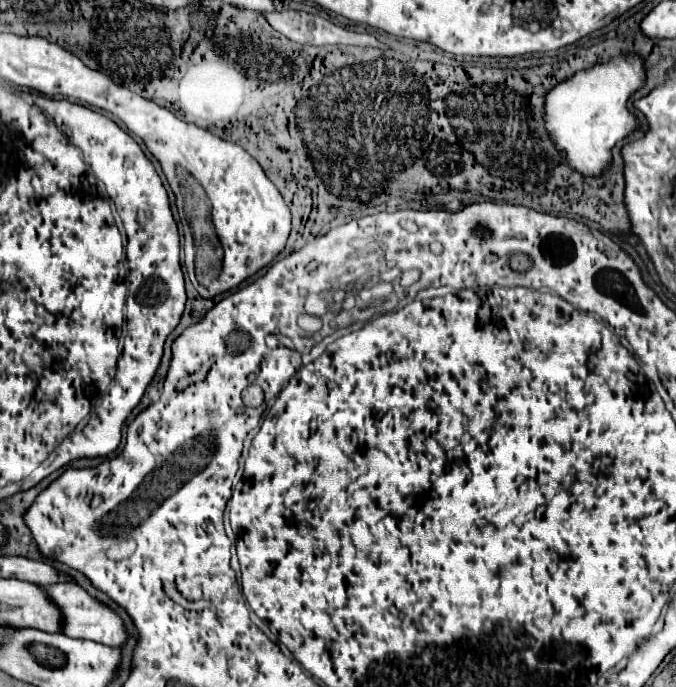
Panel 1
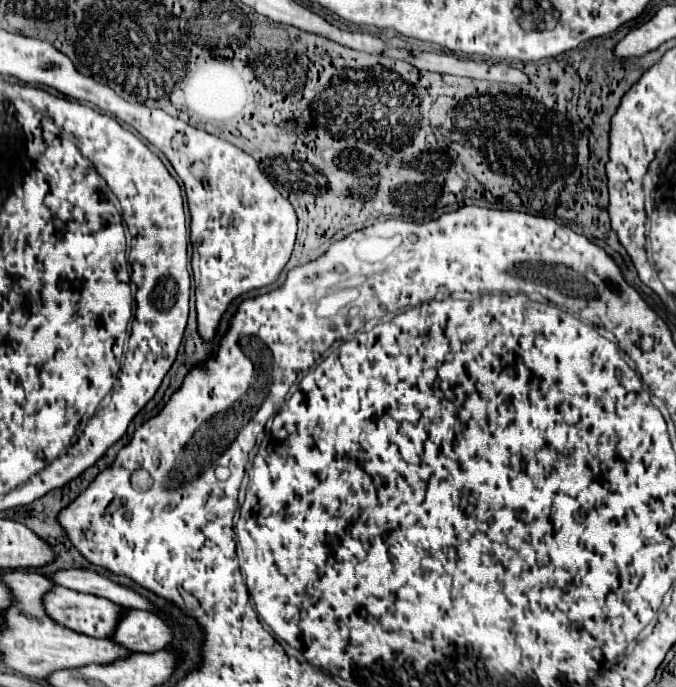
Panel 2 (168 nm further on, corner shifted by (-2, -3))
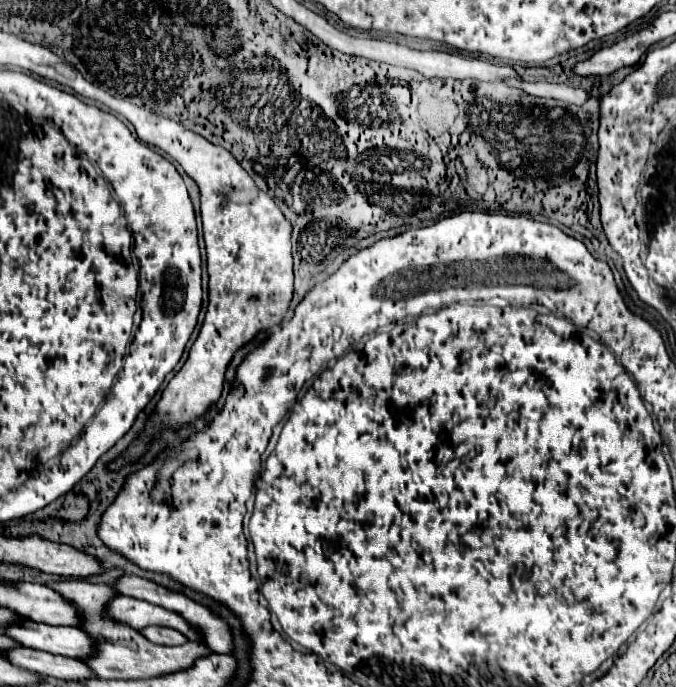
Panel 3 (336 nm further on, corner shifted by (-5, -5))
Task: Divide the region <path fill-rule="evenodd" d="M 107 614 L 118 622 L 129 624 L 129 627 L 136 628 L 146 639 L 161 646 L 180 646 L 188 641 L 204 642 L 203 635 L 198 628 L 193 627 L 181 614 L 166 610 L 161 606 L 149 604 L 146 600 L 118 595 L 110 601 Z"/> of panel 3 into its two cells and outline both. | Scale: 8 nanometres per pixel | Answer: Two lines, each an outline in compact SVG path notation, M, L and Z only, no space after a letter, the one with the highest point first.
M118 595L110 601L107 614L112 619L129 624L129 627L139 631L153 625L169 627L184 634L188 641L204 642L203 635L198 628L193 627L181 614L149 604L140 598Z
M153 625L142 628L140 632L150 642L161 646L180 646L188 642L188 638L174 628Z

